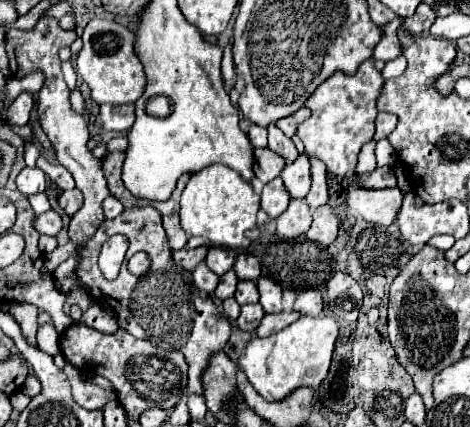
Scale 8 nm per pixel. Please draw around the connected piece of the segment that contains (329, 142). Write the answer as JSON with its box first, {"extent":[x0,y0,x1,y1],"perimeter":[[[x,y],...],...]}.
{"extent":[297,58,385,176],"perimeter":[[[375,58],[365,60],[355,76],[345,76],[341,70],[337,70],[331,78],[319,84],[319,88],[305,102],[311,116],[297,128],[297,136],[305,144],[305,154],[323,160],[327,170],[337,176],[347,176],[353,172],[359,150],[375,134],[377,98],[383,84],[385,80],[375,68]]]}

